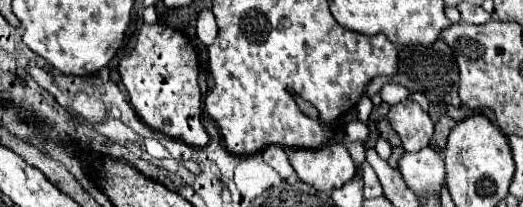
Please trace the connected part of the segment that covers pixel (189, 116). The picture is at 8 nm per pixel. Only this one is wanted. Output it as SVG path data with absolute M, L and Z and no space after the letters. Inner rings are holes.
M143 24L135 48L119 62L119 74L135 112L147 126L189 146L203 148L209 142L209 134L201 124L197 54L179 32L161 24Z

